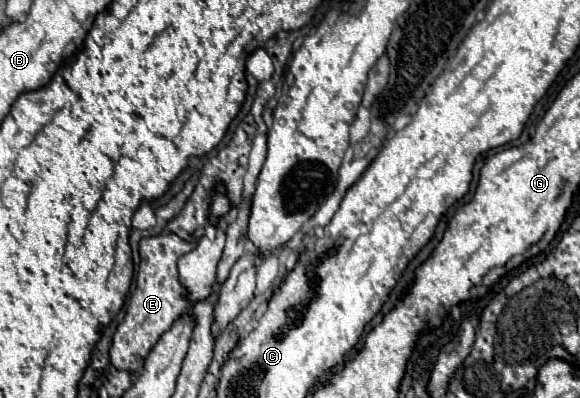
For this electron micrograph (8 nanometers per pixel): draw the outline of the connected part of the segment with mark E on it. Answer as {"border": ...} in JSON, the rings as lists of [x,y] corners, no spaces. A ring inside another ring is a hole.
{"border":[[[164,231],[156,237],[146,237],[140,241],[140,259],[142,261],[140,261],[140,269],[138,269],[138,277],[136,277],[136,291],[130,297],[126,317],[118,325],[112,347],[110,347],[110,363],[116,369],[128,371],[132,375],[140,373],[144,355],[152,349],[152,345],[160,339],[160,335],[170,329],[174,319],[180,317],[182,313],[186,313],[188,305],[182,297],[184,289],[178,281],[176,261],[190,249],[192,249],[192,243],[182,241],[178,235],[174,235],[170,231]]]}

